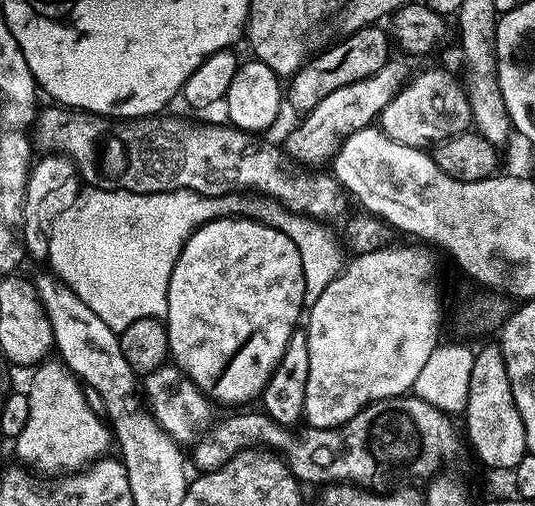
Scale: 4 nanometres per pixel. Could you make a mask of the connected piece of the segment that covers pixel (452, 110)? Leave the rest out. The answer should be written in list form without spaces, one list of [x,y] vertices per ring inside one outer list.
[[[426,69],[419,77],[418,74],[411,76],[405,87],[392,99],[392,103],[388,103],[388,107],[384,107],[380,118],[382,132],[388,135],[388,139],[396,139],[396,143],[417,149],[433,147],[450,137],[467,132],[472,125],[470,104],[466,98],[463,82],[457,76],[455,77],[446,69]]]

